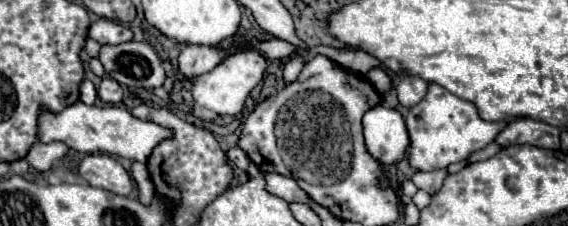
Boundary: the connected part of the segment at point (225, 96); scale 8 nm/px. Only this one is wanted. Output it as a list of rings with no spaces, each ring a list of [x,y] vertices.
[[[247,48],[235,56],[229,56],[225,62],[221,62],[213,72],[201,74],[197,78],[197,82],[191,88],[193,100],[203,106],[209,108],[217,114],[229,114],[229,116],[237,116],[243,110],[245,98],[249,96],[249,92],[261,82],[263,74],[267,68],[267,60],[261,56],[259,50],[255,48]]]

